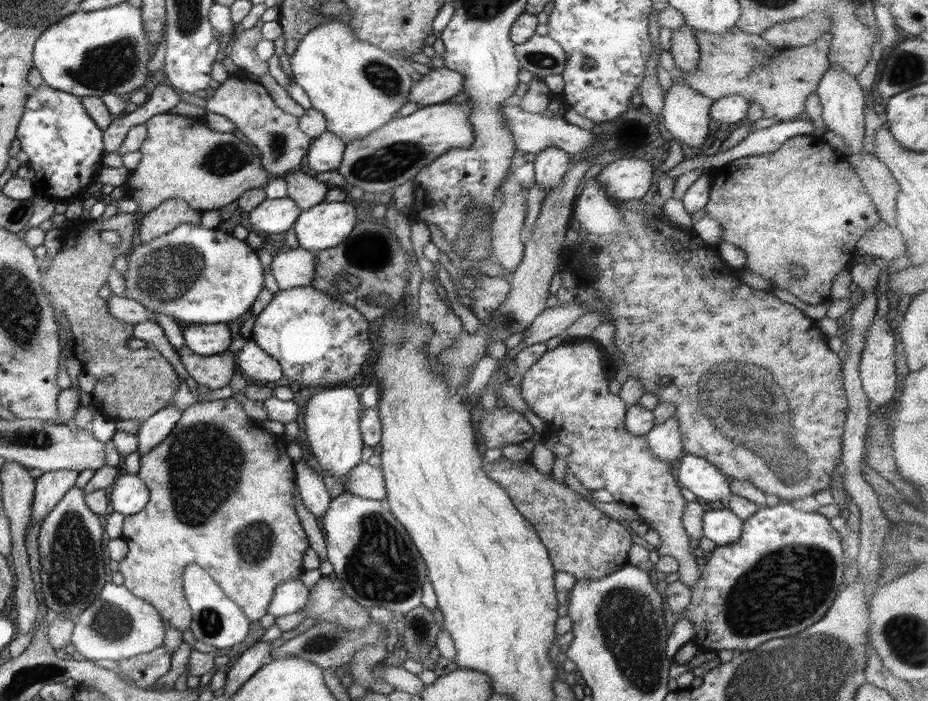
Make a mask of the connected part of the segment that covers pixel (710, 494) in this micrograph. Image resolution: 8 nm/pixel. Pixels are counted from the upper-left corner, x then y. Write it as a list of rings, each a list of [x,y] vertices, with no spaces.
[[[683,454],[677,482],[680,488],[688,488],[698,498],[708,502],[721,502],[728,509],[732,492],[726,475],[704,457]]]

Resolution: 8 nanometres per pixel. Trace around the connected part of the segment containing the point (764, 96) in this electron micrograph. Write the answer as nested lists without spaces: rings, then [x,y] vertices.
[[[736,25],[721,33],[699,30],[693,33],[700,51],[698,67],[692,73],[674,70],[672,75],[712,101],[740,95],[749,104],[760,105],[763,118],[775,118],[778,122],[793,121],[804,112],[806,99],[818,89],[830,65],[828,35],[811,45],[779,49],[769,45],[761,35],[744,32]]]

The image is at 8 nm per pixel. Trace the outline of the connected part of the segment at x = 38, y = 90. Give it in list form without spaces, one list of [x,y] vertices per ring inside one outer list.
[[[45,83],[33,88],[26,100],[17,140],[28,155],[28,165],[36,172],[32,181],[37,194],[56,201],[78,198],[82,188],[94,182],[97,172],[104,167],[103,131],[90,119],[80,98]]]

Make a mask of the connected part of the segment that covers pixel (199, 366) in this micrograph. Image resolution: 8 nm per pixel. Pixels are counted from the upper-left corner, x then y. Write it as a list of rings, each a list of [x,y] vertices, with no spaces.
[[[184,347],[178,348],[177,354],[197,384],[204,384],[210,390],[224,388],[234,376],[235,354],[228,350],[218,355],[199,356],[191,352],[189,347]]]

